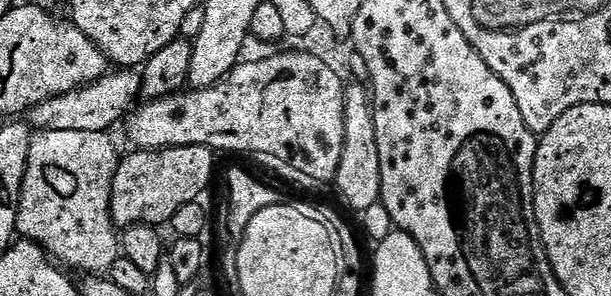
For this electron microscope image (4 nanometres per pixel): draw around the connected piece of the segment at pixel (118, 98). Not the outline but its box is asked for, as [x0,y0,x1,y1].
[30,69,141,132]

